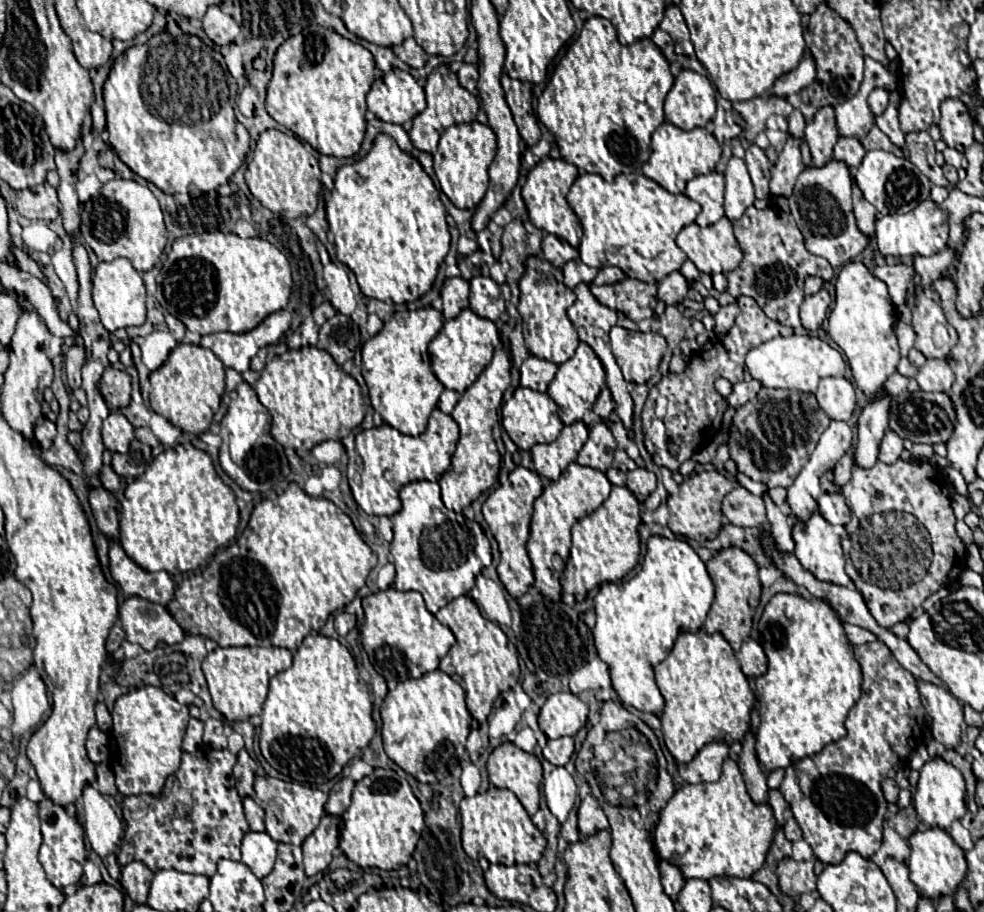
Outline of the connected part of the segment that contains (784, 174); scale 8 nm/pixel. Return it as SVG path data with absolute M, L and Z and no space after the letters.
M788 136L784 150L778 156L778 162L772 166L772 178L770 178L770 194L772 196L784 196L790 198L794 184L800 176L800 172L806 170L806 164L800 156L800 140Z

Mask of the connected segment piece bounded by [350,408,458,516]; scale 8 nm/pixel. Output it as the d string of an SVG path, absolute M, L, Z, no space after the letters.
M434 408L434 412L430 414L426 432L416 438L404 436L388 424L360 432L356 436L356 450L364 464L360 470L360 482L350 482L354 500L366 514L394 516L402 508L398 498L400 488L416 480L438 480L450 468L456 440L458 424L448 414L442 414L438 408Z

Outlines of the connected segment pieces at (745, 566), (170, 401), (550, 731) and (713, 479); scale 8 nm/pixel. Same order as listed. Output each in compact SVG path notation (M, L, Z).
M726 548L714 554L714 558L706 564L708 574L716 586L716 598L708 612L708 618L704 622L704 630L708 634L720 632L732 646L734 652L742 646L742 642L750 636L752 630L752 616L760 602L760 580L758 580L758 566L754 560L738 550L738 548Z
M178 344L170 352L170 358L150 374L150 384L150 408L182 432L200 436L210 428L214 412L220 406L220 398L224 394L224 366L202 346Z
M558 692L548 696L540 710L538 724L548 738L576 736L576 732L586 724L588 706L572 692Z
M712 470L712 472L698 472L698 474L690 474L682 484L680 484L680 492L676 496L668 496L666 504L670 511L668 528L684 538L696 540L696 542L706 542L706 540L714 540L722 528L722 510L720 504L724 500L726 494L730 494L734 490L734 484L730 480L726 480L720 472Z

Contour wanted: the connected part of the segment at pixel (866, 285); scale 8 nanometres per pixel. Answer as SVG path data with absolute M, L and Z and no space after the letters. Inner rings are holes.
M862 262L846 264L836 278L836 302L828 318L828 336L842 348L852 368L856 386L874 396L900 362L898 340L894 332L896 316L888 288Z

